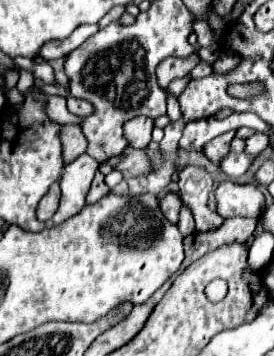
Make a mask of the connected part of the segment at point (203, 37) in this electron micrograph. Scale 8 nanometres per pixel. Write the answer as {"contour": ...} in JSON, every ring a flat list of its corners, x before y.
{"contour":[[196,22,196,36,198,46,210,46,212,44,212,28,208,22]]}

